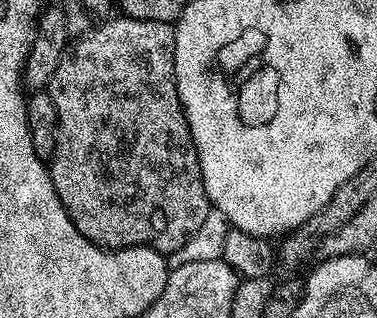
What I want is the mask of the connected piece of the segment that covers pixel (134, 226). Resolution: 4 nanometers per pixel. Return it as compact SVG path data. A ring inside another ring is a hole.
M113 16L94 25L90 30L93 30L90 34L85 34L82 38L74 37L65 47L65 55L59 60L59 68L55 68L55 76L51 76L47 87L51 100L55 100L57 113L57 143L53 157L48 163L49 174L55 184L55 192L61 203L65 205L65 211L71 216L75 228L79 228L79 232L87 236L87 240L91 240L96 246L103 246L107 250L123 250L127 246L149 246L168 256L179 248L183 248L183 244L187 244L191 232L197 231L202 226L207 212L211 209L209 197L203 188L197 149L177 91L175 29L168 22Z

